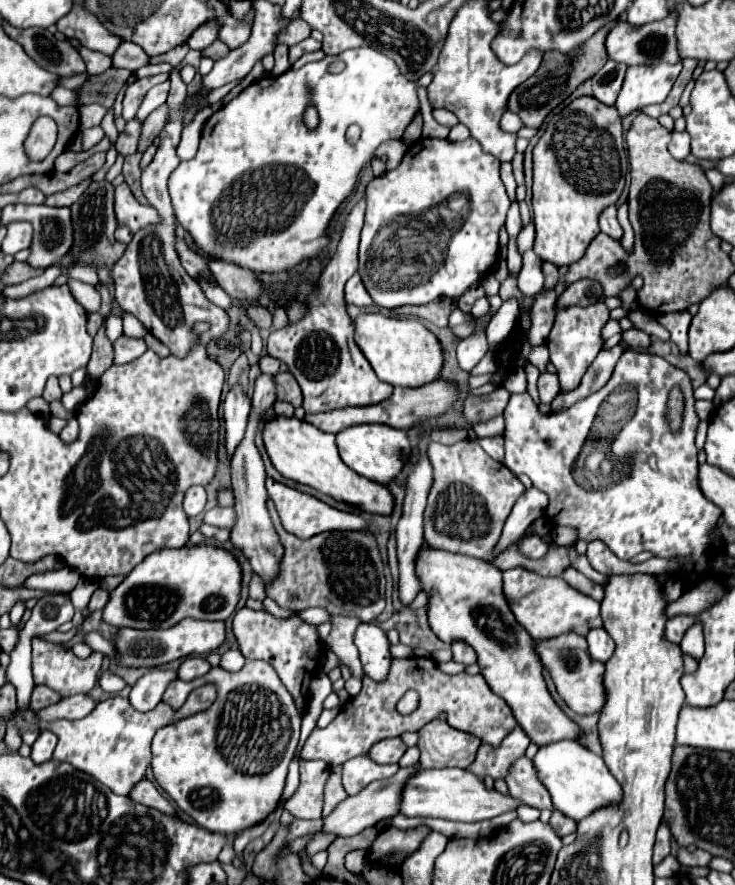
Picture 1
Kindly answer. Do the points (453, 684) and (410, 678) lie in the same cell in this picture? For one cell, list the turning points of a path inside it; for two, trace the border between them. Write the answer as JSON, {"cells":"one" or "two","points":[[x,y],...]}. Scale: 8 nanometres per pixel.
{"cells":"one","points":[[427,695]]}

